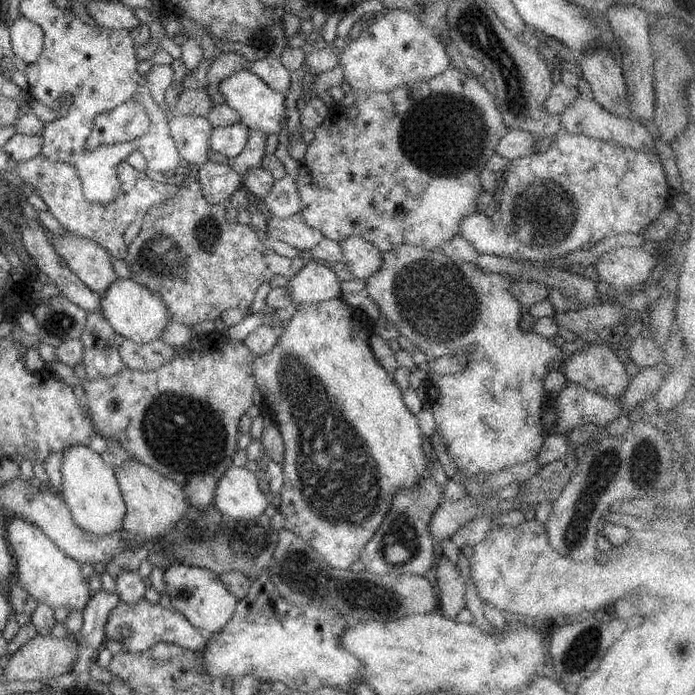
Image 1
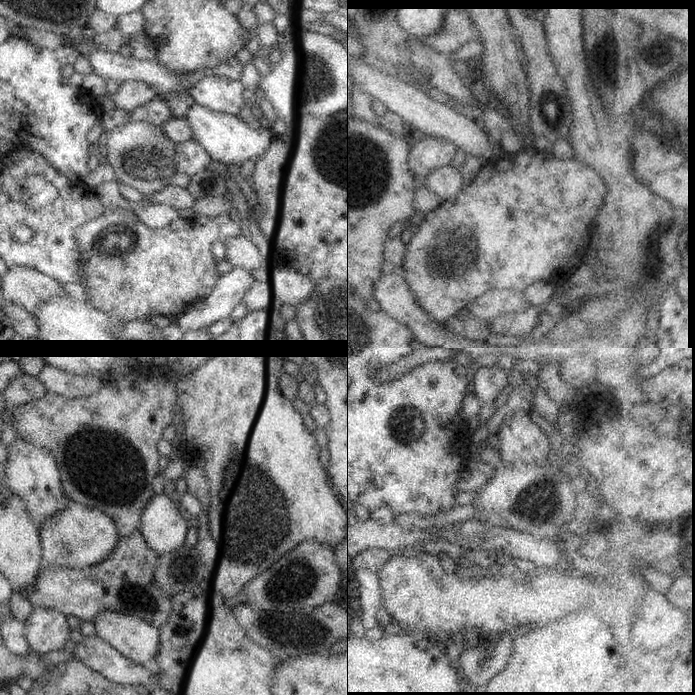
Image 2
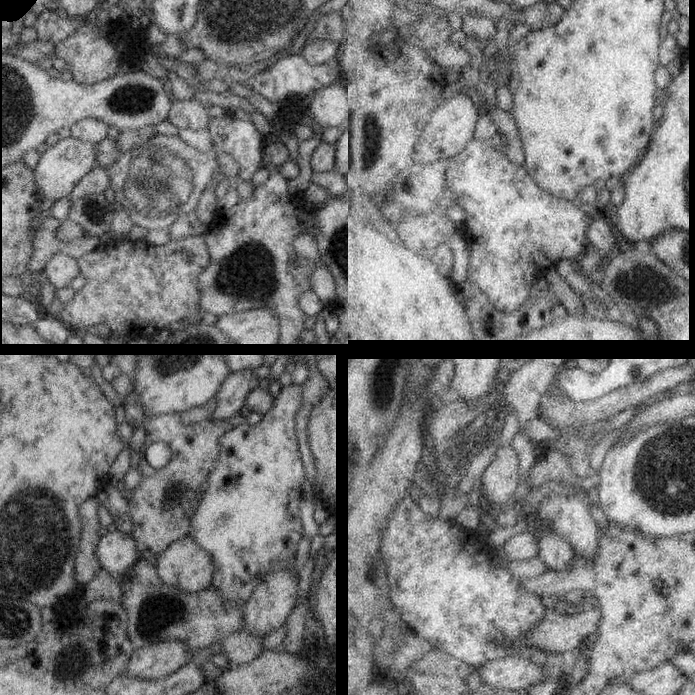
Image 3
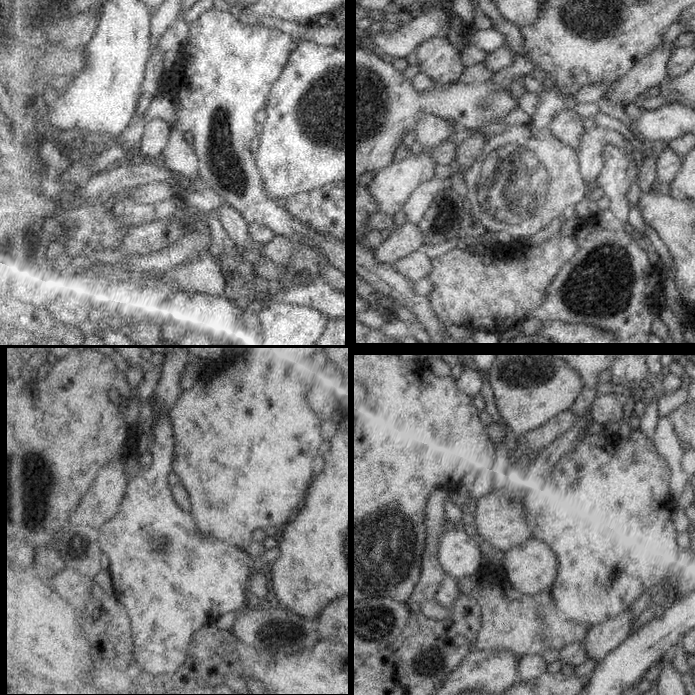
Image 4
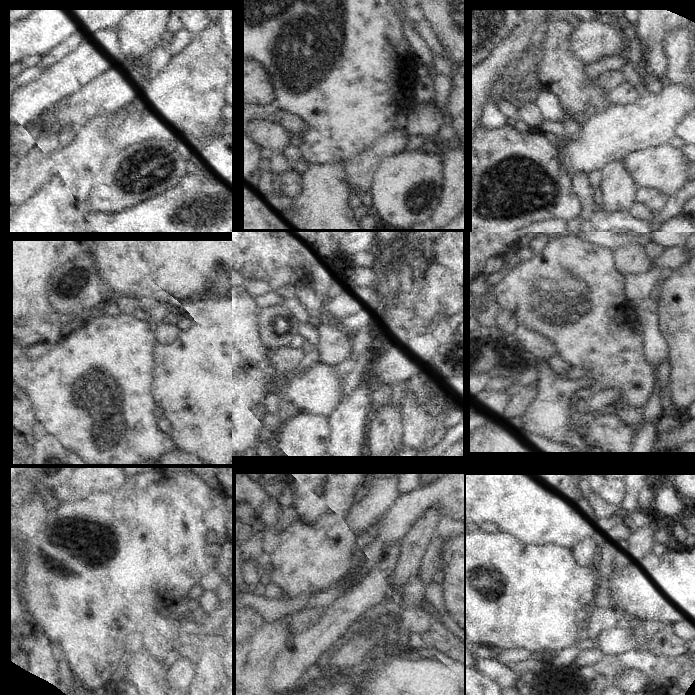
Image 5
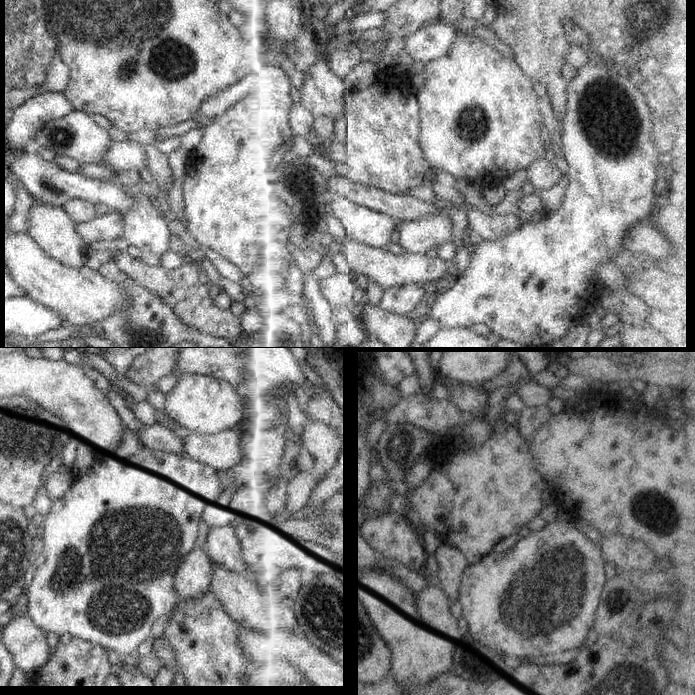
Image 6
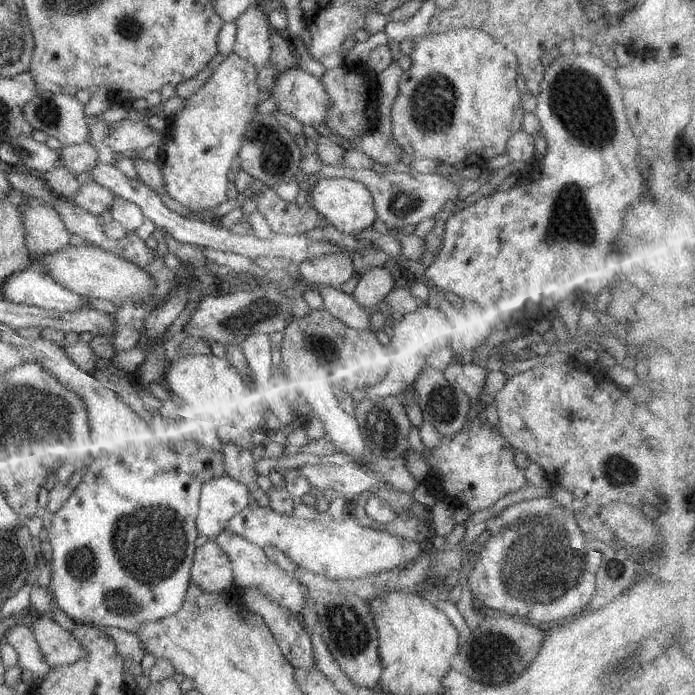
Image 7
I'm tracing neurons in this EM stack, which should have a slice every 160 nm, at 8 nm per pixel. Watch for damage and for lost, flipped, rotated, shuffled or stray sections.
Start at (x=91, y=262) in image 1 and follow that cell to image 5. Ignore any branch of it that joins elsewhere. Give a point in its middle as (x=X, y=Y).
(x=459, y=168)

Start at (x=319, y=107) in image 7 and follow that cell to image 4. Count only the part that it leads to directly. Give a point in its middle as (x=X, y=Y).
(x=438, y=60)

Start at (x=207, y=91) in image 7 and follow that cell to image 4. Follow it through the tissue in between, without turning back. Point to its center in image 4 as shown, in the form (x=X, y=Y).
(x=525, y=179)

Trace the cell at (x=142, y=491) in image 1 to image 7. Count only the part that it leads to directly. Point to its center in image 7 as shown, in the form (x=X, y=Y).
(x=210, y=570)

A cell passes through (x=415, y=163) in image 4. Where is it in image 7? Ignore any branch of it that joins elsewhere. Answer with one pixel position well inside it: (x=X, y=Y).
(x=347, y=205)

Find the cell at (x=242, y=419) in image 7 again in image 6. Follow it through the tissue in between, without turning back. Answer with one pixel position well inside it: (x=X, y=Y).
(x=222, y=450)

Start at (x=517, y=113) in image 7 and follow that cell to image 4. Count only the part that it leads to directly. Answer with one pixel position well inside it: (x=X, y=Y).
(x=227, y=70)

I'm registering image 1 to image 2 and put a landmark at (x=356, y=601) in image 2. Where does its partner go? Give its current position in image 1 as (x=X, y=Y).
(x=460, y=581)

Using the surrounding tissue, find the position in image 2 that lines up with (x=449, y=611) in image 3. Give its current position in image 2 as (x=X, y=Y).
(x=534, y=242)

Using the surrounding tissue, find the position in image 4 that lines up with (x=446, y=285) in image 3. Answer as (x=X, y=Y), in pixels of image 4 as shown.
(x=106, y=636)

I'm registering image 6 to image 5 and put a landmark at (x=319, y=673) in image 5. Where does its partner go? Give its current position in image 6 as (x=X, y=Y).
(x=635, y=241)

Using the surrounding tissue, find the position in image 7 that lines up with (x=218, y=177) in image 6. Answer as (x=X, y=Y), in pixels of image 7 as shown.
(x=185, y=145)

